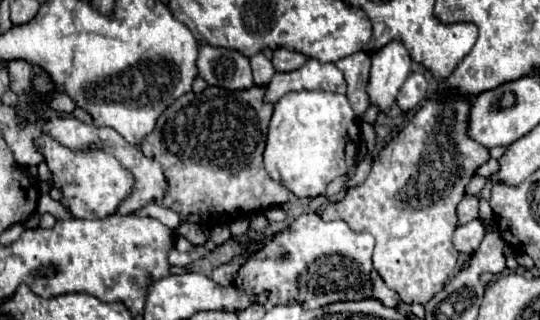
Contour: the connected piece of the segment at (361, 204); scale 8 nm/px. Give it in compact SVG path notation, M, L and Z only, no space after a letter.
M443 92L427 100L413 120L379 152L367 180L347 190L345 198L327 204L323 220L345 220L355 230L369 230L375 238L373 266L403 302L427 304L457 264L451 242L457 228L457 204L477 166L489 160L487 148L467 136L471 100Z

